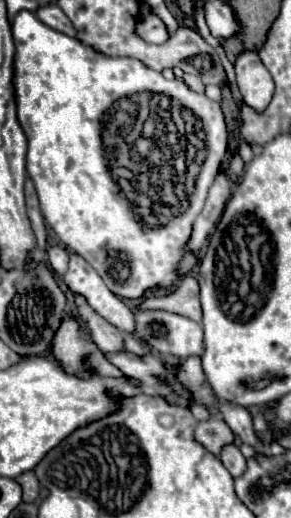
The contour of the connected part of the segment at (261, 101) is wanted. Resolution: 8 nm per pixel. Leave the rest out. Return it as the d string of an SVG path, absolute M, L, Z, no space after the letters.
M243 51L235 61L235 73L245 105L257 113L263 113L273 99L275 83L271 79L271 73L261 63L259 55L253 51Z

